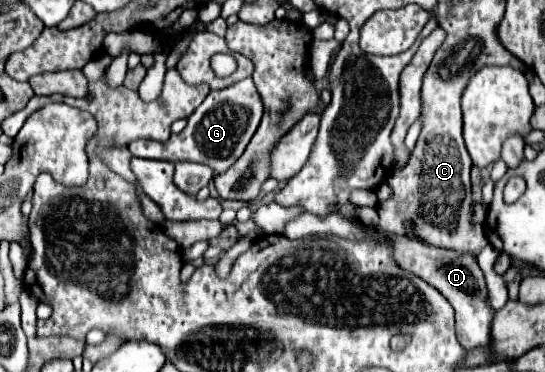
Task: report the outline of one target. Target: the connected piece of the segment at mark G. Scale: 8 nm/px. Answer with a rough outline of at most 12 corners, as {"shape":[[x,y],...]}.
{"shape":[[252,79],[210,91],[180,135],[135,157],[228,171],[262,119]]}

